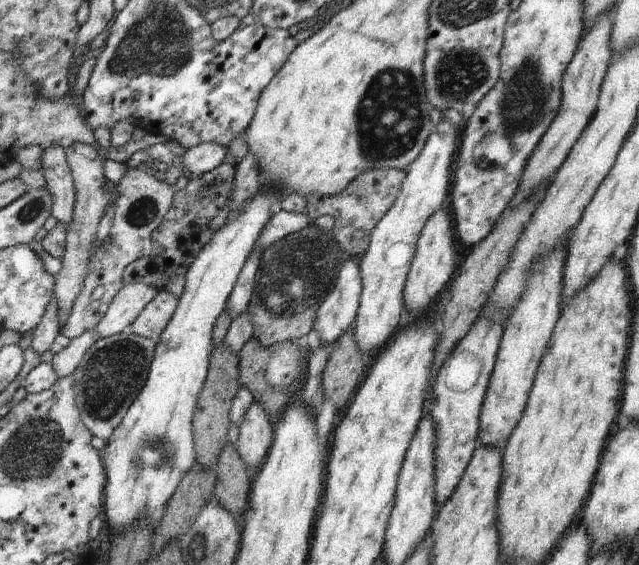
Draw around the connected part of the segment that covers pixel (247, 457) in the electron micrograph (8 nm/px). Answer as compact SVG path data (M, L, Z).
M252 404L239 426L239 436L235 445L242 462L250 470L256 471L264 462L273 440L274 429L266 410L260 404Z

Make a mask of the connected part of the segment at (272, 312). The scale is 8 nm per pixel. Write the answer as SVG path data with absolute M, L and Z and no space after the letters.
M311 221L304 230L290 234L288 238L266 248L260 258L247 308L255 326L253 337L260 342L260 346L286 341L295 343L306 334L312 335L318 308L334 290L344 262L351 258L338 246L330 231L324 231Z

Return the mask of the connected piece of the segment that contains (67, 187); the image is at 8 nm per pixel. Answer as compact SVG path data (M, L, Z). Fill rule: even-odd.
M50 146L40 156L46 187L52 196L51 215L68 227L74 216L75 184L70 172L66 150Z

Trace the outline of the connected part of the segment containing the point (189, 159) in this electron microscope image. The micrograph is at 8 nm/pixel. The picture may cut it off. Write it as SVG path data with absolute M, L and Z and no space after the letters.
M216 142L198 144L186 149L180 160L183 167L188 169L190 178L202 176L224 162L227 150L227 146L220 146Z

